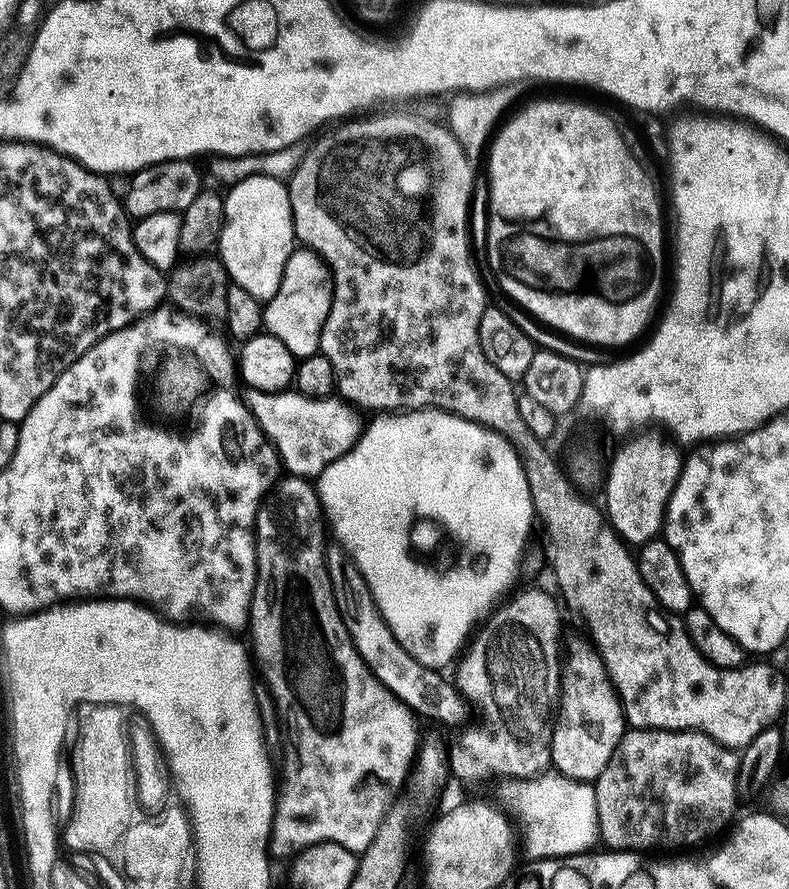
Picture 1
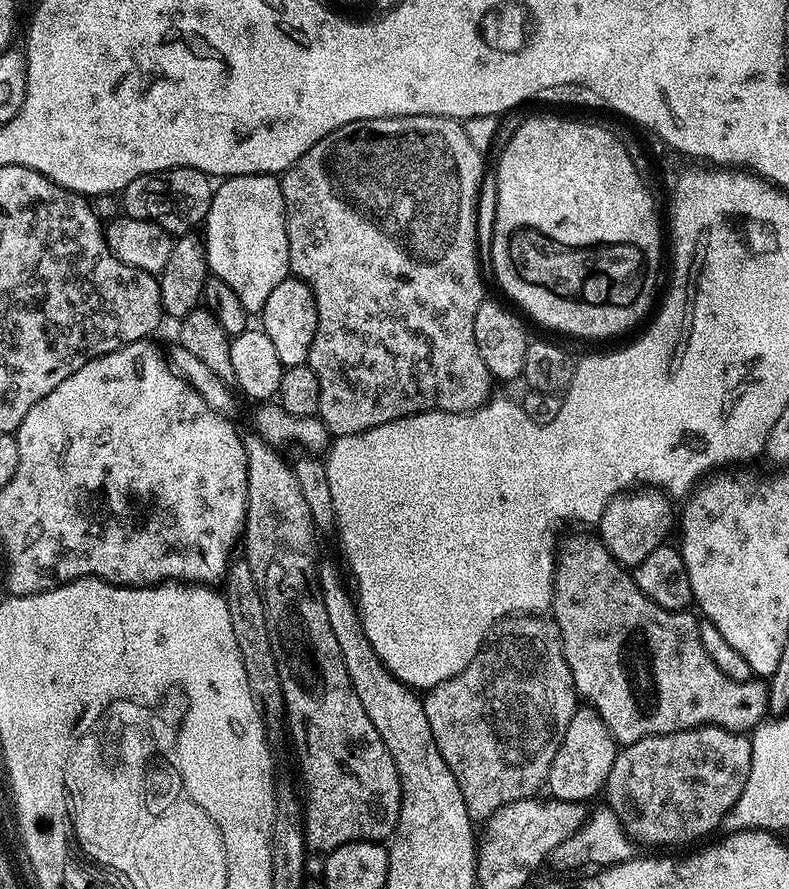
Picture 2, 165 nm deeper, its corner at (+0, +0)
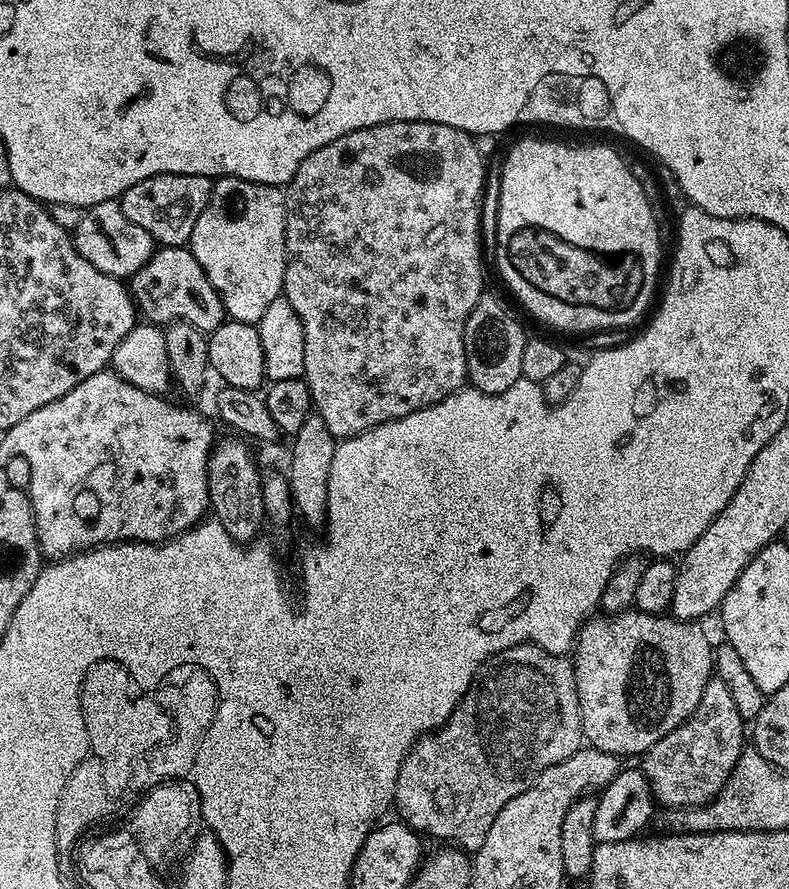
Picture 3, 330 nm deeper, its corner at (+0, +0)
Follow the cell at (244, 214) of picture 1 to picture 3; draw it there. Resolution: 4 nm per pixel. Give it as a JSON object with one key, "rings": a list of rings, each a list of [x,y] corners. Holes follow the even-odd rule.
{"rings":[[[237,176],[219,177],[212,185],[206,210],[194,222],[190,247],[198,266],[218,290],[225,313],[243,324],[259,324],[270,302],[284,291],[284,192],[274,184],[259,184]]]}

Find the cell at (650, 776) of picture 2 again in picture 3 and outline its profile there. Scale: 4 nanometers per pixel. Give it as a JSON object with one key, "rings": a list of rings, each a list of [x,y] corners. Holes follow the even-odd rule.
{"rings":[[[720,679],[708,681],[702,702],[670,734],[658,738],[643,753],[642,771],[657,805],[664,808],[694,808],[716,799],[730,778],[746,747],[746,721],[734,704],[729,687]]]}

